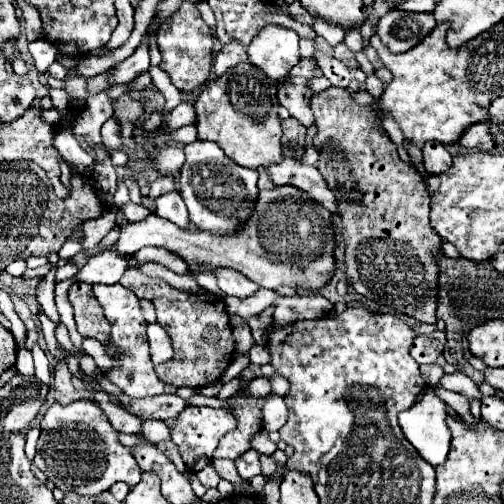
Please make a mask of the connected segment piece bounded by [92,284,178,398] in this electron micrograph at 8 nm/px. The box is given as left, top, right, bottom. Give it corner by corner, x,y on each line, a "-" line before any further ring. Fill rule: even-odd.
94,284
92,292
94,292
96,300
104,306
104,312
112,324
112,336
110,336
110,342
104,344
104,348
114,360
118,360
118,364
114,368
106,370
104,376
110,382
114,382
130,398
144,398
144,396
156,396
156,394
176,394
178,386
162,382
154,372
154,364
152,364
150,354
148,354
146,320
142,316
136,294
130,292
128,288
124,288
122,284
112,284
112,286
-
112,302
116,302
116,304
112,304

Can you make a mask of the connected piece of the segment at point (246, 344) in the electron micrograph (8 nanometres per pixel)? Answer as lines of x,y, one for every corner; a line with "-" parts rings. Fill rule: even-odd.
230,316
232,333
234,336
234,340
236,340
236,352
234,352
234,356
246,354
246,352
248,352
248,350
250,350
250,348
254,346
254,338
252,338
252,332
250,332
250,328
248,328
248,325
242,322
244,321
239,316

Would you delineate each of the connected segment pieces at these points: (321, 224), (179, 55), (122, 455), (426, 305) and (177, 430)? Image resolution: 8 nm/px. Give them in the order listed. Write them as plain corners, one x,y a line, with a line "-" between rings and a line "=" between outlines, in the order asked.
294,186
260,190
256,216
252,216
252,224
248,224
240,236
216,240
216,236
204,236
204,232
200,232
194,224
182,230
156,214
150,214
142,222
122,224
120,230
122,232
116,242
116,250
124,256
130,256
144,246
164,246
170,252
180,254
188,262
192,274
198,274
200,264
204,264
208,272
218,266
228,266
242,272
258,286
270,290
276,290
278,286
320,288
334,272
334,232
330,226
330,212
=
188,2
180,6
180,12
166,20
157,31
157,46
160,48
162,61
160,68
170,76
172,84
178,90
200,90
210,80
212,72
212,46
214,46
214,32
206,26
200,18
196,4
=
82,398
82,400
76,400
76,402
66,404
66,406
54,402
42,418
42,432
38,438
38,448
36,448
38,452
36,452
34,464
62,492
76,492
76,494
90,496
90,494
98,494
98,492
108,490
110,484
120,482
120,480
134,486
140,482
140,466
132,454
132,448
120,444
118,436
120,436
120,432
116,428
112,428
112,424
106,418
106,414
102,412
102,408
98,404
92,404
92,400
=
374,75
367,76
367,91
373,97
373,103
358,106
346,88
328,88
310,98
310,108
316,118
316,136
314,146
320,154
318,170
328,182
328,188
338,198
338,212
342,220
342,238
344,238
344,258
346,258
346,276
350,286
378,304
390,306
396,312
408,314
418,322
434,324
438,308
438,276
440,276
440,256
442,240
430,228
430,192
426,188
424,176
412,168
408,162
398,158
396,146
390,138
376,132
376,108
385,86
=
188,406
172,424
172,442
178,444
180,456
188,470
198,472
212,462
212,452
218,446
218,440
236,428
236,416
226,408
208,408
208,406

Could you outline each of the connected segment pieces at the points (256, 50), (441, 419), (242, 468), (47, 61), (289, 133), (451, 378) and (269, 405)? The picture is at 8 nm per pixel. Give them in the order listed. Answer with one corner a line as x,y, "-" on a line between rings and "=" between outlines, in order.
264,26
248,46
248,58
262,68
274,82
288,76
290,68
298,64
298,34
284,26
=
428,386
424,390
424,394
420,396
420,402
416,402
412,408
398,414
398,422
400,422
400,428
402,428
404,436
414,444
418,454
426,462
430,462
432,466
444,464
444,460
446,460
446,456
450,452
452,432
450,432
446,420
448,420
448,404
436,394
436,390
432,386
=
256,450
244,452
240,458
236,458
236,468
238,468
238,474
244,480
250,480
252,476
262,474
262,468
260,468
260,452
256,452
=
38,40
38,42
30,42
28,44
28,50
30,54
34,56
34,64
38,68
38,72
46,72
48,66
54,62
56,58
56,50
52,44
44,42
44,40
=
296,118
282,120
282,154
292,158
302,158
306,148
306,126
302,126
=
454,372
454,374
444,374
440,378
440,386
446,388
446,390
452,390
452,392
458,392
466,398
482,398
478,386
462,372
=
268,394
264,398
262,406
262,426
267,432
278,432
286,423
288,418
288,409
282,396
278,394

